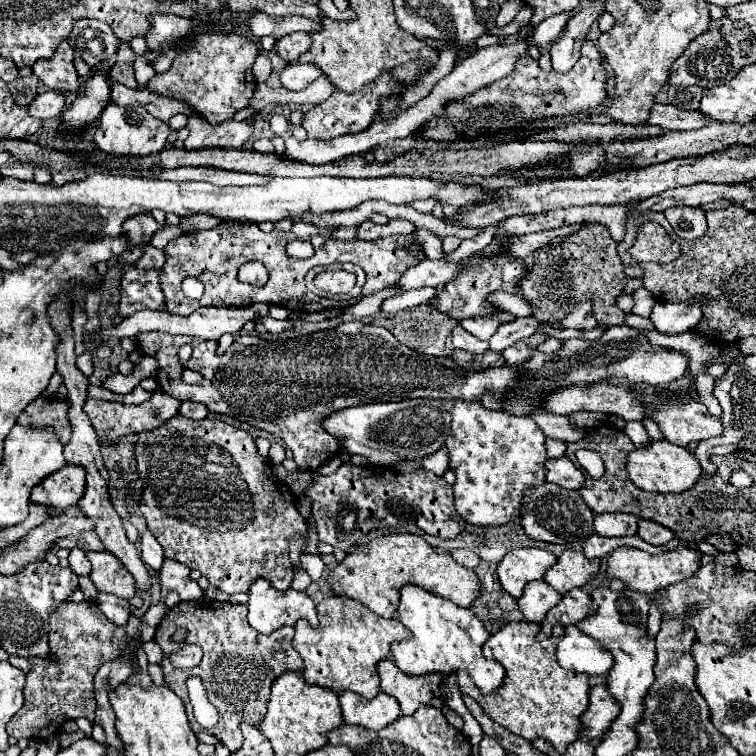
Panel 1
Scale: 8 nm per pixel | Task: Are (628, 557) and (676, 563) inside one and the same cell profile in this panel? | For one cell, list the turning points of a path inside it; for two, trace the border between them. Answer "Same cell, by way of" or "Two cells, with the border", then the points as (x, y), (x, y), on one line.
Same cell, by way of (652, 563)

